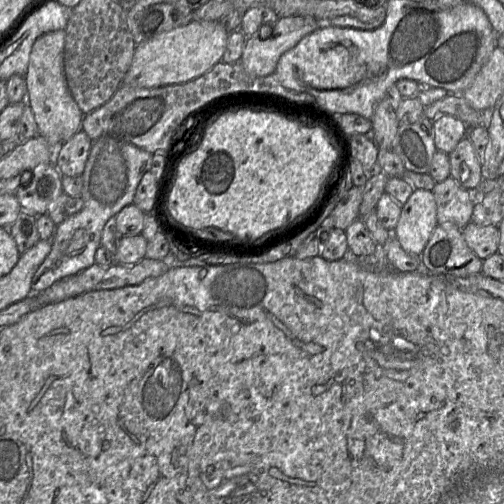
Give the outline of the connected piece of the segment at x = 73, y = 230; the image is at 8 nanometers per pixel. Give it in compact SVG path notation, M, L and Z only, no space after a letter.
M102 136L92 142L92 147L82 173L81 198L83 208L56 225L49 254L35 272L31 289L40 293L53 283L83 271L95 263L95 254L101 245L106 222L120 210L133 204L137 186L143 175L150 171L153 154L112 136Z

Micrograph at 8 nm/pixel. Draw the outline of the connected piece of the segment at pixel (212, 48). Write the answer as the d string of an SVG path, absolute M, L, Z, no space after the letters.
M192 20L135 46L130 68L121 84L157 88L195 79L221 61L229 32L219 21Z

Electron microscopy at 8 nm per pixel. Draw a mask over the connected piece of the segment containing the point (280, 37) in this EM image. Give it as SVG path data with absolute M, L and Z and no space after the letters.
M281 17L271 29L263 29L258 34L247 37L239 61L252 75L273 74L280 57L320 24L313 17Z

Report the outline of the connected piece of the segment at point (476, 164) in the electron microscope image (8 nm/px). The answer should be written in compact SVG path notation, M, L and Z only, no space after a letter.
M464 137L448 155L450 177L464 189L475 192L483 181L482 164L471 140L468 137Z

